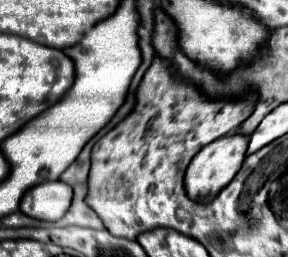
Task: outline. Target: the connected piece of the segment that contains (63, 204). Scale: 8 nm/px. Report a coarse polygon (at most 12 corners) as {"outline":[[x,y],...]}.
{"outline":[[43,182],[23,196],[21,212],[55,222],[71,208],[73,188]]}

